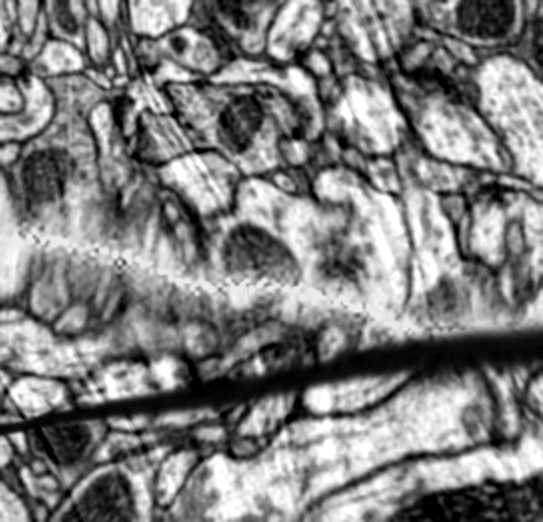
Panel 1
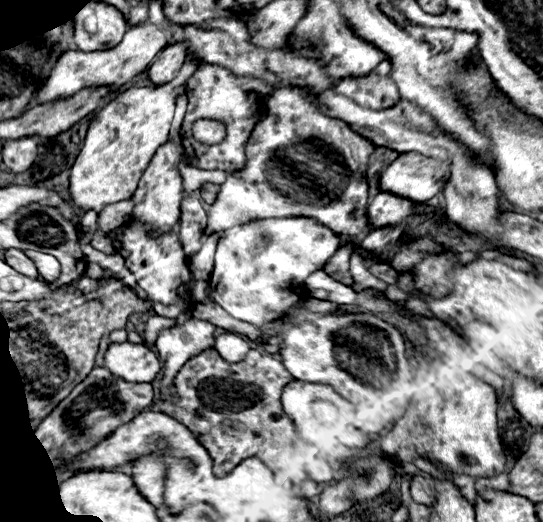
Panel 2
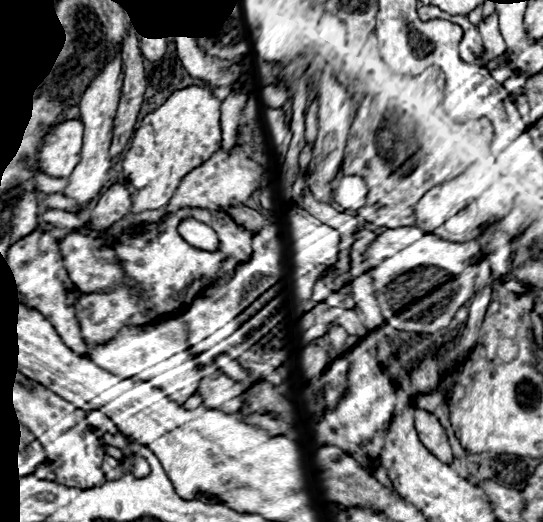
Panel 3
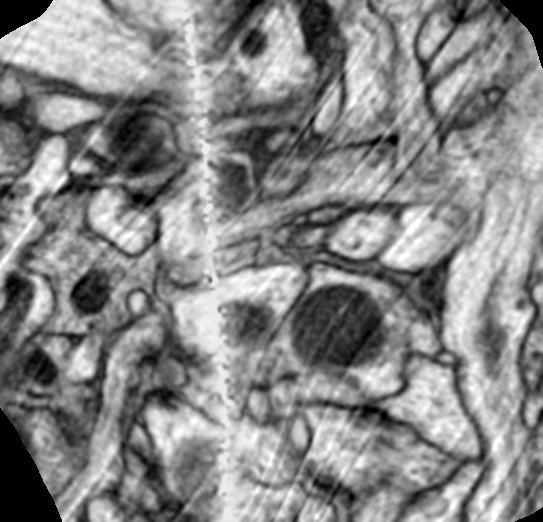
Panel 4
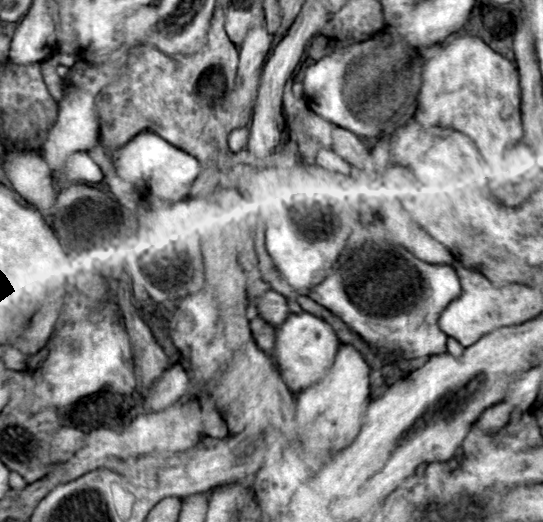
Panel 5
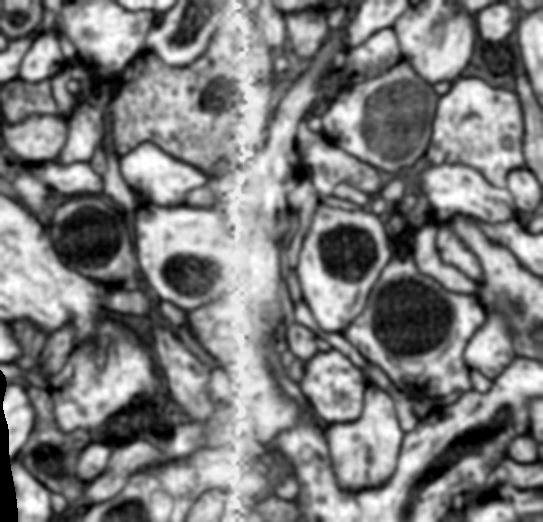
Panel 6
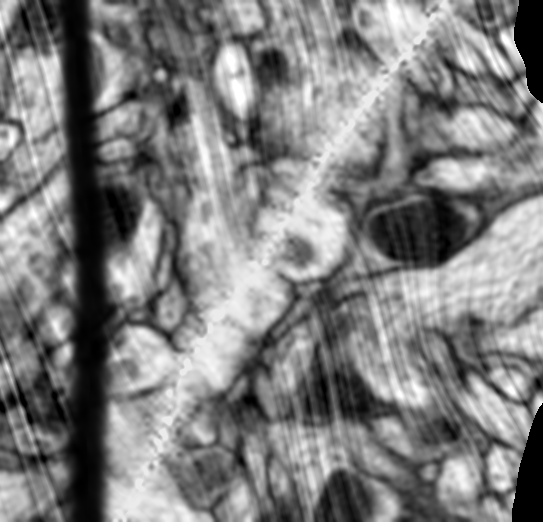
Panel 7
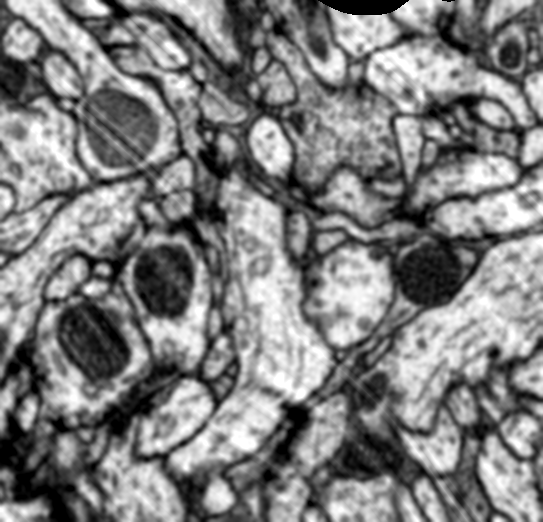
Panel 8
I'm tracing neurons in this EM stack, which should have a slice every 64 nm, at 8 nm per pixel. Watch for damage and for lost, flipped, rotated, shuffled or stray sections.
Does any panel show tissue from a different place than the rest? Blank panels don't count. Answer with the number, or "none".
none

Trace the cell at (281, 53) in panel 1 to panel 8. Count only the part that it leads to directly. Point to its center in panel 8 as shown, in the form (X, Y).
(271, 149)

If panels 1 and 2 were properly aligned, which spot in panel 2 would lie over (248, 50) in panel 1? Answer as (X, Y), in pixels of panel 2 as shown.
(147, 399)

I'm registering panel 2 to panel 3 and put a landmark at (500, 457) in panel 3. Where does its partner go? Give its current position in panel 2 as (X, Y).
(500, 423)

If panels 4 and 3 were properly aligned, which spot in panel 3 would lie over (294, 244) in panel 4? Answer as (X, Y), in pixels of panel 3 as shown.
(317, 336)

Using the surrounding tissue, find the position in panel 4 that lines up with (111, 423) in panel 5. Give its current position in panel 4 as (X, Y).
(338, 39)

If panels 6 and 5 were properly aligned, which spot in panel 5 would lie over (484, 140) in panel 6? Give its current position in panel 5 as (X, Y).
(481, 109)

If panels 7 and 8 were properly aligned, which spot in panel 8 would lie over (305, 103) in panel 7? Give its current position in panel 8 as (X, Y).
(331, 152)

